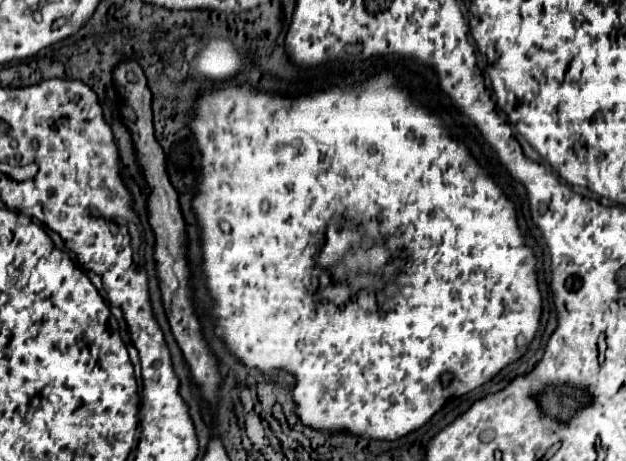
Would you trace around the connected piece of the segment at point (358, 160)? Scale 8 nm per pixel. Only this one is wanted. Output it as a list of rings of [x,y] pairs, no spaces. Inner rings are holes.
[[[381,72],[381,74],[379,74],[379,76],[375,76],[375,78],[371,78],[371,80],[369,80],[369,82],[365,82],[365,84],[359,84],[359,86],[351,86],[351,88],[327,88],[327,90],[323,90],[323,92],[317,92],[317,94],[311,94],[311,96],[301,96],[301,98],[297,98],[297,100],[287,100],[287,98],[281,98],[281,96],[277,96],[277,94],[265,94],[265,92],[263,92],[263,90],[253,90],[253,88],[249,88],[249,86],[239,86],[239,88],[235,88],[235,86],[225,86],[225,88],[219,88],[219,90],[215,90],[215,92],[203,92],[203,96],[201,96],[201,98],[199,98],[199,102],[197,102],[197,106],[195,106],[195,110],[193,110],[193,116],[191,116],[191,130],[193,130],[193,134],[195,134],[195,136],[197,136],[197,142],[199,142],[199,148],[201,148],[201,154],[203,154],[203,158],[201,158],[201,166],[203,166],[203,174],[201,174],[201,180],[199,180],[199,194],[197,194],[197,196],[195,196],[195,202],[193,202],[193,206],[195,206],[195,212],[197,212],[197,220],[199,220],[199,224],[201,224],[201,238],[203,238],[203,260],[205,260],[205,274],[207,274],[207,286],[209,286],[209,290],[211,290],[211,296],[213,296],[213,300],[215,300],[215,304],[217,304],[217,306],[213,306],[213,310],[211,310],[211,314],[213,314],[213,318],[215,318],[215,320],[217,320],[217,330],[215,330],[215,334],[217,334],[217,336],[221,336],[221,338],[223,338],[223,340],[225,340],[225,344],[227,344],[227,348],[229,348],[229,350],[231,350],[231,352],[233,352],[233,354],[235,354],[235,356],[237,356],[237,358],[239,358],[239,360],[241,360],[241,362],[245,362],[245,364],[247,364],[247,366],[259,366],[259,368],[261,368],[261,370],[263,370],[263,372],[265,372],[265,374],[267,374],[267,372],[269,372],[269,370],[273,370],[273,368],[285,368],[285,370],[289,370],[289,372],[291,372],[291,374],[293,374],[293,376],[295,376],[295,390],[293,390],[293,398],[295,398],[295,402],[297,402],[297,406],[299,406],[299,408],[297,408],[297,416],[299,416],[299,418],[301,418],[301,420],[303,420],[303,424],[309,424],[309,426],[313,426],[313,428],[317,428],[317,430],[325,430],[325,428],[327,428],[327,430],[331,430],[331,432],[335,432],[335,430],[341,430],[341,428],[347,428],[347,430],[349,430],[349,432],[353,432],[353,434],[361,434],[361,436],[365,436],[365,438],[377,438],[377,440],[395,440],[395,438],[399,438],[399,436],[403,436],[403,434],[407,434],[407,432],[411,432],[411,430],[415,430],[415,428],[419,428],[419,426],[423,426],[423,424],[425,424],[425,422],[427,422],[427,420],[429,420],[429,418],[431,418],[431,416],[433,416],[433,414],[435,414],[435,412],[437,412],[437,410],[439,410],[439,408],[441,408],[441,406],[443,406],[443,404],[445,404],[445,400],[447,400],[447,398],[449,398],[449,396],[461,396],[461,394],[465,394],[465,392],[471,392],[471,390],[475,390],[475,388],[477,388],[477,386],[481,386],[481,384],[483,384],[483,382],[487,382],[487,380],[489,380],[489,378],[493,378],[493,376],[495,376],[495,374],[497,374],[497,372],[499,372],[499,370],[501,370],[501,368],[503,368],[503,366],[507,366],[507,364],[509,364],[509,362],[513,362],[513,360],[515,360],[515,358],[517,358],[517,352],[519,352],[519,346],[517,346],[517,336],[523,336],[523,338],[525,338],[525,340],[527,340],[527,342],[531,342],[531,340],[533,340],[533,336],[535,336],[535,332],[537,332],[537,326],[539,326],[539,318],[541,318],[541,292],[539,292],[539,286],[537,286],[537,276],[535,276],[535,258],[533,258],[533,252],[531,252],[531,250],[529,250],[529,248],[527,248],[527,246],[525,246],[525,244],[523,244],[523,242],[521,242],[521,232],[519,232],[519,228],[517,228],[517,218],[515,218],[515,208],[513,208],[513,204],[511,204],[511,200],[507,200],[507,198],[505,198],[505,194],[503,194],[503,192],[501,192],[501,190],[499,190],[499,188],[497,188],[497,186],[495,186],[495,182],[493,182],[493,180],[491,180],[491,178],[489,178],[489,176],[487,176],[487,172],[485,172],[485,170],[483,170],[483,168],[481,168],[481,166],[479,166],[479,164],[477,164],[477,162],[475,162],[475,160],[473,160],[473,158],[471,158],[471,156],[469,156],[469,152],[467,152],[467,148],[465,148],[465,146],[463,146],[463,144],[461,144],[461,142],[455,142],[455,140],[453,140],[453,138],[451,138],[451,136],[449,136],[449,132],[447,132],[447,130],[445,130],[445,126],[443,126],[443,124],[441,124],[441,122],[439,122],[439,120],[437,120],[437,118],[433,118],[433,116],[429,116],[429,114],[427,114],[427,112],[425,112],[425,110],[423,110],[423,108],[421,108],[421,106],[419,106],[419,104],[417,104],[417,102],[413,102],[413,100],[411,100],[411,96],[409,96],[409,94],[407,94],[407,90],[405,90],[405,88],[403,88],[403,86],[401,86],[401,84],[399,84],[399,82],[397,82],[397,80],[395,80],[395,78],[393,78],[393,76],[391,76],[391,74],[389,74],[389,72]],[[221,222],[229,222],[229,224],[231,224],[231,234],[225,234],[225,232],[223,232],[223,230],[221,230]],[[354,244],[355,244],[355,254],[356,254],[356,251],[357,251],[357,253],[358,253],[358,249],[360,249],[360,246],[363,246],[363,248],[373,248],[373,246],[377,246],[377,244],[379,244],[379,246],[383,246],[383,247],[382,247],[382,249],[370,249],[370,250],[363,250],[363,251],[362,251],[362,254],[360,254],[360,256],[362,256],[362,257],[355,257],[355,256],[354,256],[354,257],[345,257],[345,256],[346,256],[346,255],[347,255],[347,254],[348,254],[348,253],[350,253],[350,249],[351,249],[351,248],[353,248],[353,247],[354,247]],[[351,273],[354,273],[354,274],[355,274],[355,273],[361,273],[361,282],[366,282],[366,287],[368,287],[368,288],[363,288],[363,290],[359,290],[359,296],[353,296],[353,298],[351,298],[351,300],[349,300],[349,302],[347,302],[347,304],[345,304],[345,303],[346,303],[346,301],[347,301],[347,300],[348,300],[348,299],[349,299],[349,294],[350,294],[350,289],[349,289],[349,288],[348,288],[348,286],[346,286],[346,285],[339,285],[339,286],[332,286],[332,287],[329,287],[329,286],[331,286],[331,284],[333,284],[333,280],[334,280],[334,281],[345,281],[345,280],[346,280],[346,278],[347,278],[347,277],[348,277],[348,276],[349,276],[349,274],[351,274]]]

